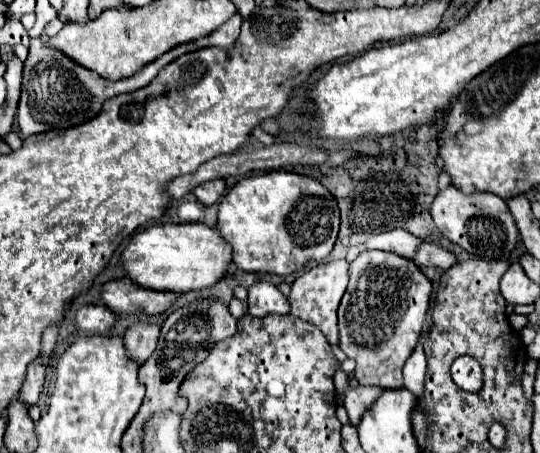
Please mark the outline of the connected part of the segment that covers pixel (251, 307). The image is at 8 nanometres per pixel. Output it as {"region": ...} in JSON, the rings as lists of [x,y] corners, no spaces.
{"region":[[[256,282],[248,288],[248,314],[264,318],[268,314],[288,314],[288,298],[270,282]]]}

